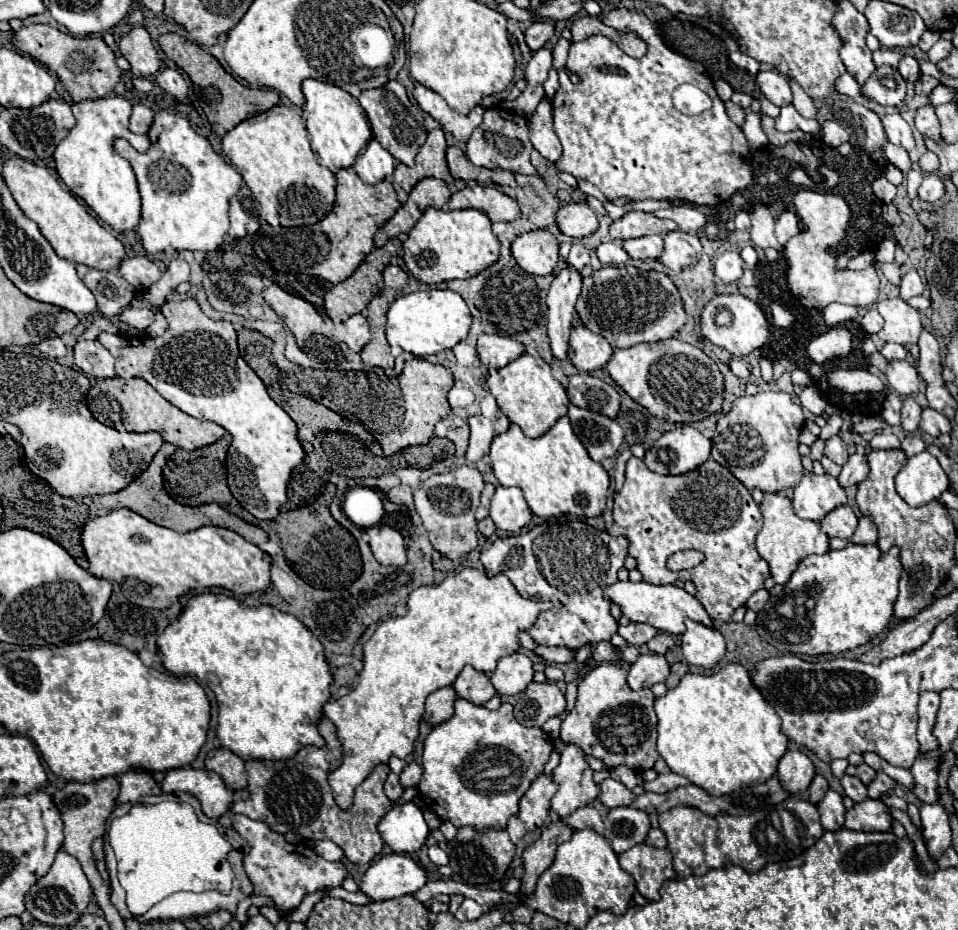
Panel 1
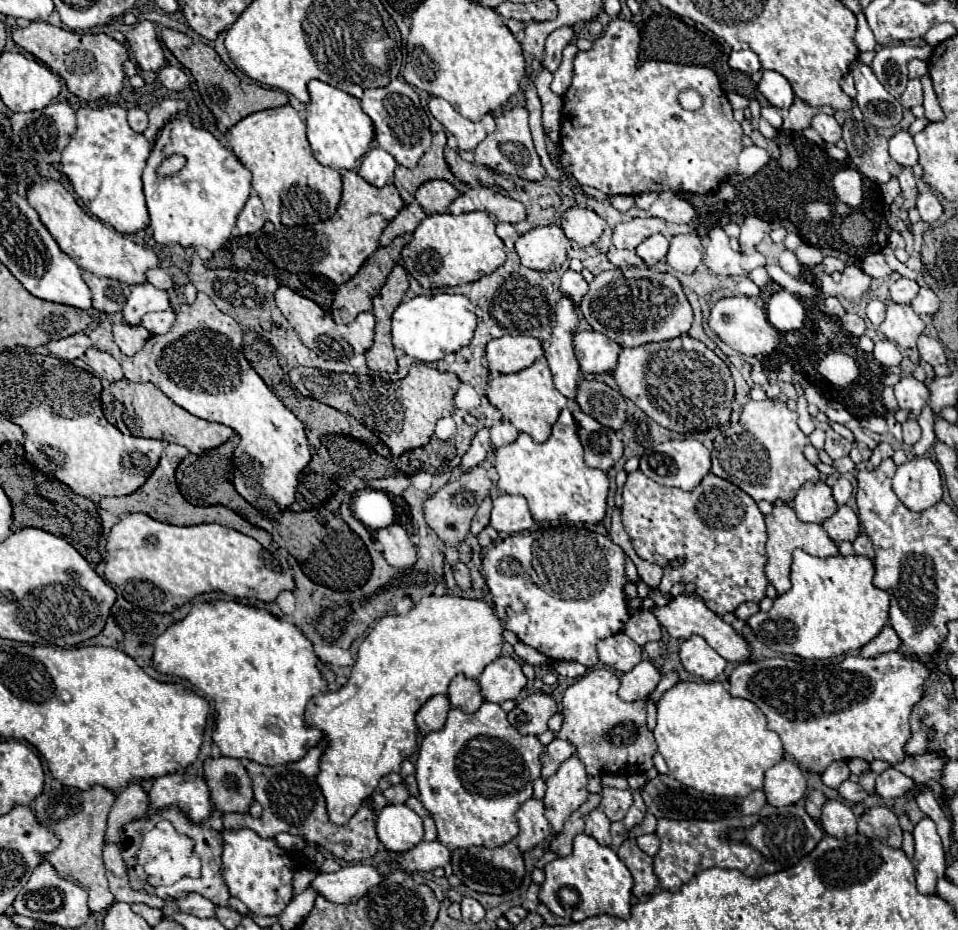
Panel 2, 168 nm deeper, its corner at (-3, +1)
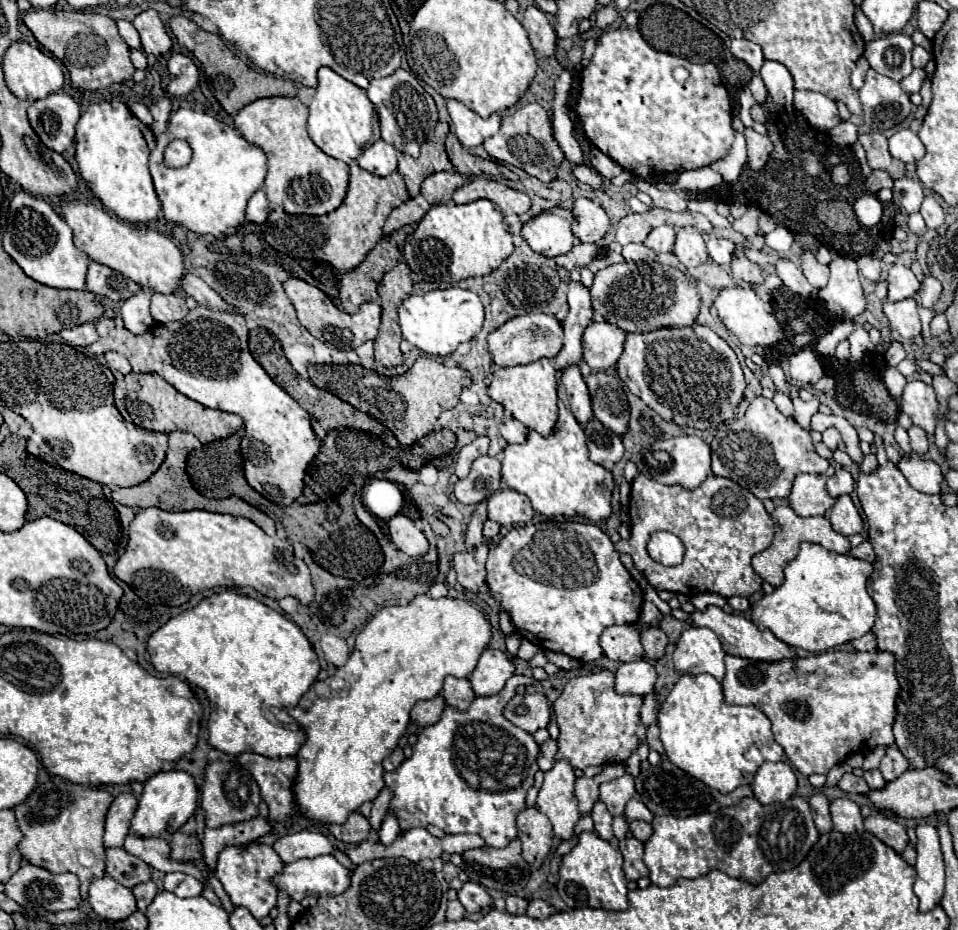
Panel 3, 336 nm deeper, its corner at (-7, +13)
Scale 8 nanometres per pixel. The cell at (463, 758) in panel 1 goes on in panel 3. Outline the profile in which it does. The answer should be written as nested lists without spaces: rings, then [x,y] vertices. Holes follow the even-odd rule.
[[[512,675],[500,693],[492,697],[476,697],[466,711],[446,707],[438,723],[422,729],[416,745],[412,747],[410,759],[406,759],[398,769],[384,773],[386,789],[392,793],[388,813],[400,821],[402,831],[436,825],[448,835],[476,833],[486,841],[488,847],[496,849],[506,847],[512,839],[516,839],[516,817],[524,809],[528,789],[534,785],[540,747],[534,743],[530,733],[510,725],[510,721],[502,717],[502,709],[514,697],[518,685],[537,684],[539,681],[534,678]]]

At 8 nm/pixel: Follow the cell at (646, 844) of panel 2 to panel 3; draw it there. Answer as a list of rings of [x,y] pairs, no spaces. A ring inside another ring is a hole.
[[[632,821],[628,829],[630,829],[630,835],[636,837],[638,841],[646,841],[652,835],[652,825],[646,821]]]

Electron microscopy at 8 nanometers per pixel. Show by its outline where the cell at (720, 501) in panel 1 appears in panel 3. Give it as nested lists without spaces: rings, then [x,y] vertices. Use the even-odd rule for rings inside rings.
[[[638,475],[630,493],[630,537],[616,543],[618,553],[628,553],[634,567],[644,577],[644,583],[654,591],[672,591],[682,595],[718,593],[730,597],[750,597],[762,589],[762,579],[754,573],[750,561],[756,553],[764,551],[776,533],[772,517],[766,513],[760,499],[728,481],[710,475],[698,489],[684,491],[680,487],[660,485],[646,475]],[[654,531],[670,531],[686,547],[684,561],[674,567],[664,567],[646,551],[648,537]]]

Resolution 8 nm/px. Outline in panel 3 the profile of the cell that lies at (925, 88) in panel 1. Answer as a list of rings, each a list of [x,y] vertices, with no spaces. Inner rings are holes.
[[[914,69],[906,79],[900,81],[900,87],[906,93],[918,93],[920,87],[922,87],[922,81],[924,81],[924,71],[922,69]]]

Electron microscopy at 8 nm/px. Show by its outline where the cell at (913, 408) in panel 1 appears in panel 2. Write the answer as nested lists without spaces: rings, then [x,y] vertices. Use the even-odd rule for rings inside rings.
[[[906,421],[902,423],[902,431],[904,431],[904,443],[906,445],[914,445],[920,439],[920,425],[918,421]]]

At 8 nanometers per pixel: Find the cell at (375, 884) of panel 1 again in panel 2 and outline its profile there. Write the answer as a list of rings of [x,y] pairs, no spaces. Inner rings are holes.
[[[348,865],[338,873],[318,873],[312,887],[332,903],[356,903],[372,887],[380,885],[384,875],[374,865]]]

